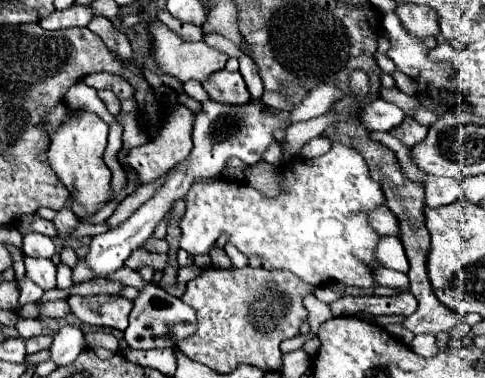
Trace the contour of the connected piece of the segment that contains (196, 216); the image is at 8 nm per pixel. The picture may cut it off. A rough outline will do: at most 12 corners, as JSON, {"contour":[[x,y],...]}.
{"contour":[[341,142],[267,198],[225,178],[185,196],[183,250],[217,238],[311,286],[377,288],[385,204]]}

